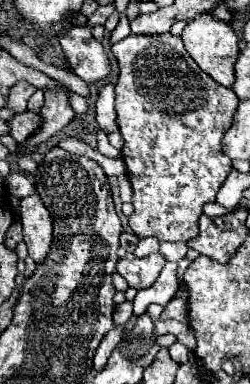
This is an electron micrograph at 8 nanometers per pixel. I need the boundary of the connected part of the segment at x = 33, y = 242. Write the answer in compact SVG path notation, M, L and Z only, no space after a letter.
M38 195L24 197L20 201L20 221L24 229L24 243L28 245L28 255L40 265L52 245L52 217Z

